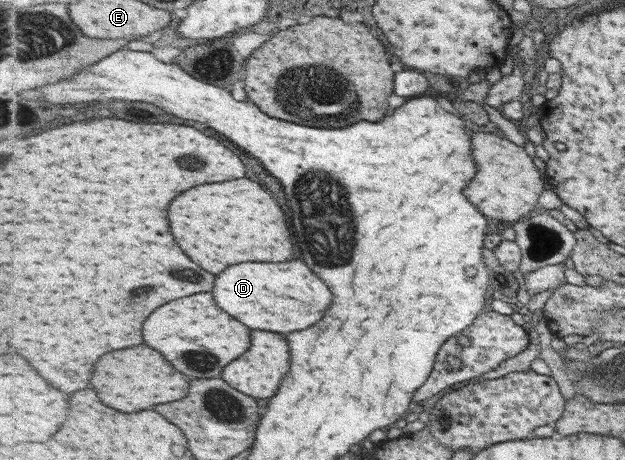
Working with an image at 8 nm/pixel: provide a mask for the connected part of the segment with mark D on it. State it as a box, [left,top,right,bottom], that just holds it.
[217,260,333,334]

